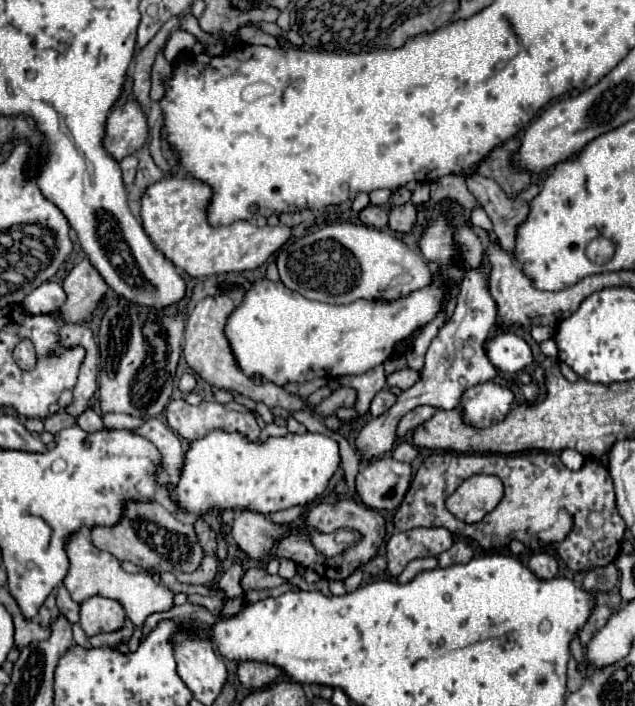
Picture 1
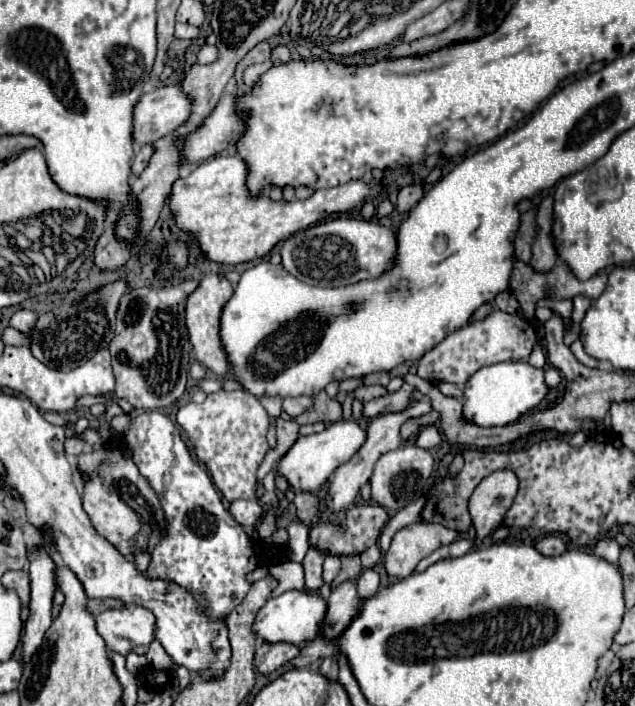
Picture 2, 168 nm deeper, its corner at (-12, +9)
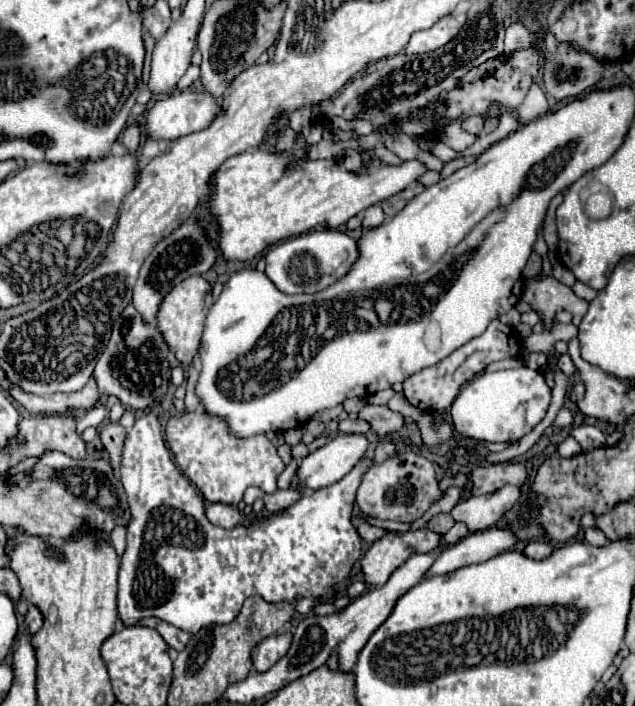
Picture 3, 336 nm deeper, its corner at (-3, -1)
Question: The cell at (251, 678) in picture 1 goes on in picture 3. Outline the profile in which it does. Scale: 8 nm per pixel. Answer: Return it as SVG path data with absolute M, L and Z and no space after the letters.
M279 633L279 635L271 635L263 641L259 641L251 653L255 669L267 671L269 667L273 667L289 651L291 639L293 639L291 633Z

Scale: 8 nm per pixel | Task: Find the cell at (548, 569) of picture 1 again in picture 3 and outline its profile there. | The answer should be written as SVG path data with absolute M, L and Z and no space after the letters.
M533 541L533 543L529 543L527 547L525 547L525 555L527 557L531 557L531 559L545 559L547 555L551 555L551 545L549 543L539 543L539 541Z

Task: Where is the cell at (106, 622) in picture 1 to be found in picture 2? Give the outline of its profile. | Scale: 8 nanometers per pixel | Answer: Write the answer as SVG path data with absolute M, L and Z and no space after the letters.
M138 605L102 611L96 615L96 627L108 649L122 655L128 655L130 651L146 653L154 639L154 617L148 609Z

